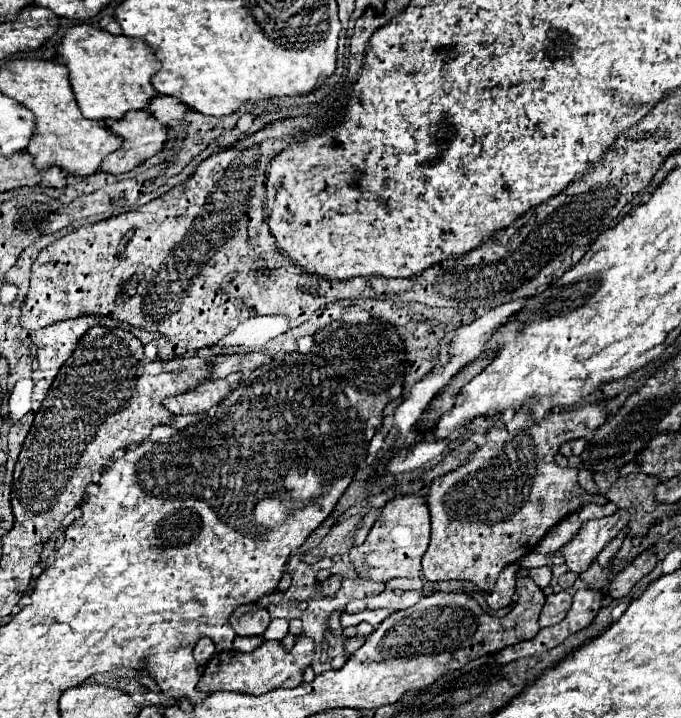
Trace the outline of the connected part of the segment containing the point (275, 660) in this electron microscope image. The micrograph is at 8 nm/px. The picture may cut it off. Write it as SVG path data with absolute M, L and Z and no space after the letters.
M300 636L292 650L286 650L278 640L266 640L252 652L218 652L204 668L204 674L198 682L198 690L202 692L216 692L216 690L230 690L230 692L246 692L246 694L264 694L274 688L296 688L302 684L302 674L306 666L310 666L314 658L314 640L308 636Z

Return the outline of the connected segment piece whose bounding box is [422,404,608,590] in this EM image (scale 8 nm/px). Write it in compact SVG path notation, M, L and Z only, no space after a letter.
M590 404L580 410L550 412L540 422L528 420L526 410L516 412L508 420L494 422L494 426L488 428L486 444L480 446L464 466L444 476L438 476L430 484L426 504L430 510L432 538L428 554L422 558L424 578L430 582L470 580L480 590L488 590L492 588L492 584L496 584L498 574L504 566L532 552L538 542L548 534L548 530L556 526L564 516L576 512L590 502L604 504L606 498L602 494L588 494L578 484L578 468L560 468L558 464L554 464L554 457L565 442L582 438L584 434L590 434L598 426L602 426L606 416L608 412L604 404Z

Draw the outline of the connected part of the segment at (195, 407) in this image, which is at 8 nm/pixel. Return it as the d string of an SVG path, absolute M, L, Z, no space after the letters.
M241 372L232 373L222 379L206 380L184 394L166 398L164 406L174 414L204 414L220 400L224 400L238 386L240 380Z

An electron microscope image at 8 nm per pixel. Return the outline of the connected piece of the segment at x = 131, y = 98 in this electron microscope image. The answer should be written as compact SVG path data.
M82 22L66 30L66 34L56 46L56 52L70 70L70 84L76 104L90 120L118 120L128 110L146 108L150 98L156 94L150 84L150 78L160 64L148 44L142 44L136 38L126 38L124 34L114 36L106 30Z

